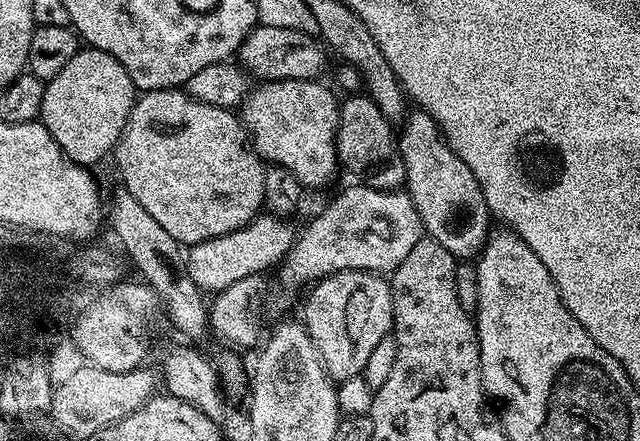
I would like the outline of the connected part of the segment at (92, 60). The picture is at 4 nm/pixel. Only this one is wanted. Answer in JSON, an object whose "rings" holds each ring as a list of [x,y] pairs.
{"rings":[[[83,46],[77,54],[73,54],[73,59],[65,65],[65,70],[61,70],[57,78],[46,81],[46,85],[41,122],[49,130],[49,134],[53,134],[57,146],[61,146],[61,150],[74,164],[95,166],[98,160],[103,160],[106,156],[108,159],[119,143],[131,107],[135,105],[137,99],[137,89],[129,78],[125,66],[121,66],[117,58],[101,50]]]}

